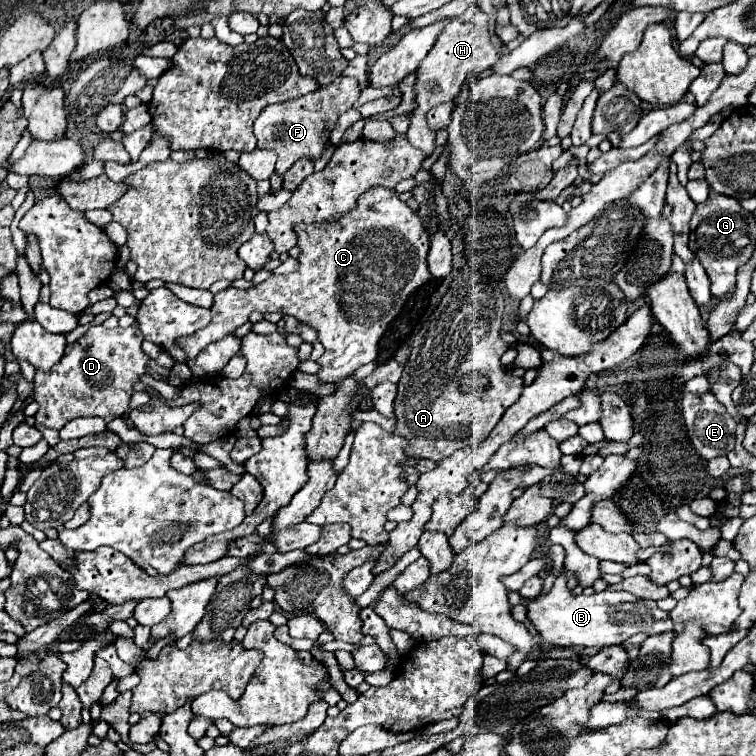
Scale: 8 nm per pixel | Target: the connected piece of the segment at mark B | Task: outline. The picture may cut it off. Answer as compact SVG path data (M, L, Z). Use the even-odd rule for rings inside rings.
M559 576L551 588L549 594L537 598L527 606L527 616L535 624L537 632L543 636L545 642L553 646L563 648L601 648L601 646L613 646L623 644L633 634L645 632L647 636L673 632L673 624L667 612L659 610L653 600L641 600L627 592L613 592L605 590L599 594L579 594L573 596L567 588L567 578Z

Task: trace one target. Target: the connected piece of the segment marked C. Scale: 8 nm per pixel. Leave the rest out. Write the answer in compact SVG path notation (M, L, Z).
M377 186L377 188L369 190L369 192L365 192L365 194L359 198L359 206L357 206L357 210L353 210L353 212L345 214L341 220L337 220L337 222L325 222L325 224L311 224L311 226L305 226L305 224L303 224L303 226L295 226L295 232L297 232L297 238L299 238L299 248L301 248L301 256L299 256L299 270L295 270L295 272L291 272L291 274L285 274L285 276L277 276L277 274L273 274L273 276L271 276L271 278L267 278L265 282L261 282L261 284L257 284L257 286L253 286L253 288L247 288L247 290L227 288L227 290L217 292L217 294L215 294L215 304L213 304L213 308L211 308L211 322L209 322L203 330L197 330L197 334L191 334L191 338L187 338L187 342L179 342L179 346L183 346L183 350L187 350L187 360L195 360L195 358L197 358L197 354L199 354L201 350L205 350L205 346L207 346L207 344L217 342L217 340L221 340L221 338L225 338L225 336L233 334L239 326L247 324L247 322L249 322L249 314L251 314L251 312L261 312L261 314L265 314L265 312L285 312L285 314L289 314L289 316L297 318L299 322L309 322L309 324L311 324L311 328L315 328L315 330L319 332L319 342L325 346L325 354L317 360L317 362L321 364L321 370L319 370L319 374L317 374L317 376L321 378L321 382L335 384L337 380L341 380L341 378L345 378L345 376L353 374L357 368L361 368L363 364L367 364L367 362L371 362L371 360L375 360L375 358L377 358L379 340L381 340L383 332L387 330L387 326L389 326L389 324L391 324L391 322L399 316L399 312L401 312L401 310L403 310L403 306L407 304L409 296L411 296L411 294L413 294L419 286L423 286L423 284L431 278L431 274L429 274L429 270L427 270L429 234L425 232L423 222L419 220L417 212L415 212L415 210L411 210L405 202L401 202L401 200L399 200L399 194L397 194L395 190L389 190L389 188L381 188L381 186Z

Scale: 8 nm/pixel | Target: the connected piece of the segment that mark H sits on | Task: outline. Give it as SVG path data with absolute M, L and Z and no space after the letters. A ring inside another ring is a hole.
M463 16L453 18L443 28L443 32L439 34L435 46L429 50L427 58L421 62L421 66L417 70L417 86L415 86L417 108L411 112L411 124L409 124L409 130L407 130L407 140L411 142L411 146L423 150L429 156L435 154L435 138L437 138L437 134L435 134L435 130L431 130L427 126L427 116L425 116L427 110L431 110L433 106L443 104L443 102L453 102L459 96L467 74L469 72L473 72L473 74L485 72L489 66L493 66L493 62L501 54L491 44L487 26L483 26L481 30L475 30L471 26L475 26L475 24L465 22Z

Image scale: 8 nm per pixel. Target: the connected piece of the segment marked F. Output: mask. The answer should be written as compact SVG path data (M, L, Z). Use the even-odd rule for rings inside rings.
M343 76L343 78L337 78L333 84L319 88L311 94L305 94L301 98L267 106L255 120L253 132L257 138L257 148L273 150L279 156L275 174L285 176L285 172L301 158L319 160L333 128L337 126L339 116L347 112L349 108L353 108L359 94L361 90L357 86L357 80Z

